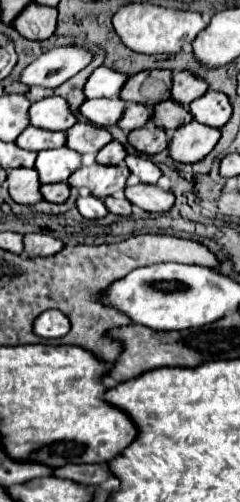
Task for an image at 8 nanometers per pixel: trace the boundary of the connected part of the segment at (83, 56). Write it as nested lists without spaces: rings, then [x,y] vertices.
[[[85,46],[51,48],[49,52],[33,60],[27,68],[23,68],[23,72],[19,74],[19,82],[25,86],[57,88],[81,68],[85,68],[91,58],[93,56]]]

